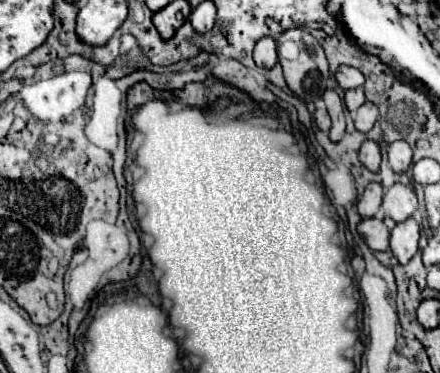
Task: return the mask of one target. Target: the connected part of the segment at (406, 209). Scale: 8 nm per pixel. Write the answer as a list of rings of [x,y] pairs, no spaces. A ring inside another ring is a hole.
[[[395,183],[389,187],[383,195],[383,211],[387,217],[391,217],[395,223],[405,221],[407,217],[413,215],[417,209],[417,197],[415,191],[403,183]]]

